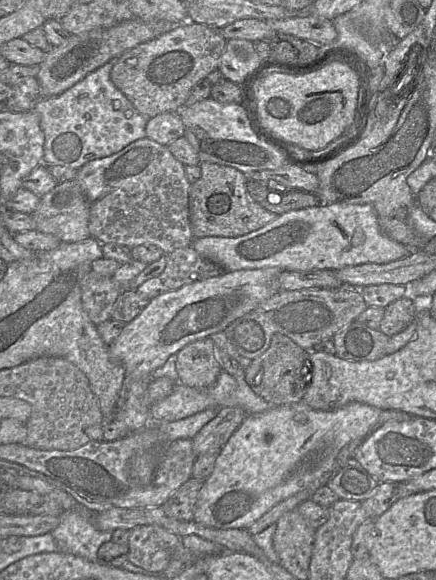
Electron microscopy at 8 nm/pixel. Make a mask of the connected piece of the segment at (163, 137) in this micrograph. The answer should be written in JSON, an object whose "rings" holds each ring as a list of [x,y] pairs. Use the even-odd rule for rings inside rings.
{"rings":[[[164,112],[149,118],[145,130],[146,137],[164,146],[183,137],[185,132],[179,112]]]}

